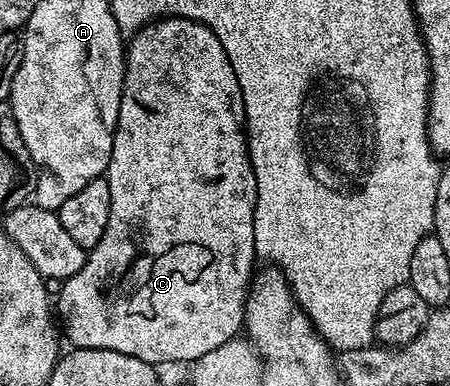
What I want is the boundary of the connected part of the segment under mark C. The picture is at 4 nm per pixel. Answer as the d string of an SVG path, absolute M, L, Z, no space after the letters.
M162 17L146 23L144 29L128 40L125 80L107 178L111 189L111 217L107 221L107 229L103 229L103 237L99 237L97 244L88 248L83 269L64 280L60 284L61 292L55 295L55 307L59 312L64 338L66 335L74 348L111 349L154 365L189 365L203 357L203 353L211 353L211 349L219 349L219 345L238 338L243 331L245 297L255 271L253 263L257 259L253 224L257 182L249 160L243 93L239 89L239 81L235 81L235 69L231 69L231 61L227 61L227 53L223 53L223 45L219 45L219 37L215 37L205 23L194 19Z

